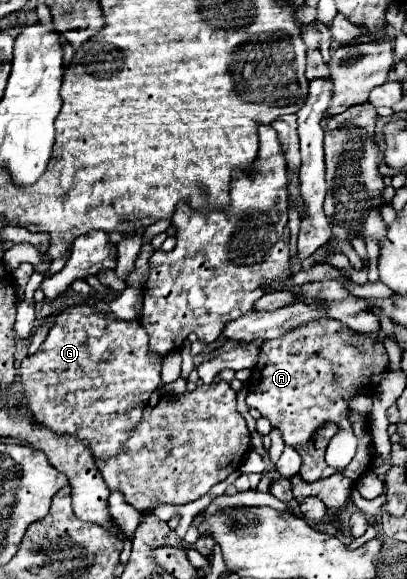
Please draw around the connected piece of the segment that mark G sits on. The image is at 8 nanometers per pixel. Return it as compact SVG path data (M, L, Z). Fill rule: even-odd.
M73 306L73 308L67 308L63 310L57 318L55 318L55 324L51 326L45 342L41 344L41 348L33 354L33 356L27 356L23 362L21 362L21 376L19 376L19 382L23 386L23 402L25 402L25 408L33 414L35 422L53 430L55 434L67 434L67 436L73 436L73 438L79 438L79 440L85 440L89 444L89 450L93 454L95 460L107 460L111 456L115 456L123 444L127 442L133 426L141 420L141 410L143 406L147 404L149 400L149 394L161 386L161 358L157 354L151 354L149 348L147 348L147 332L139 326L137 320L113 320L113 318L107 318L103 312L99 312L97 308L91 308L91 306Z

